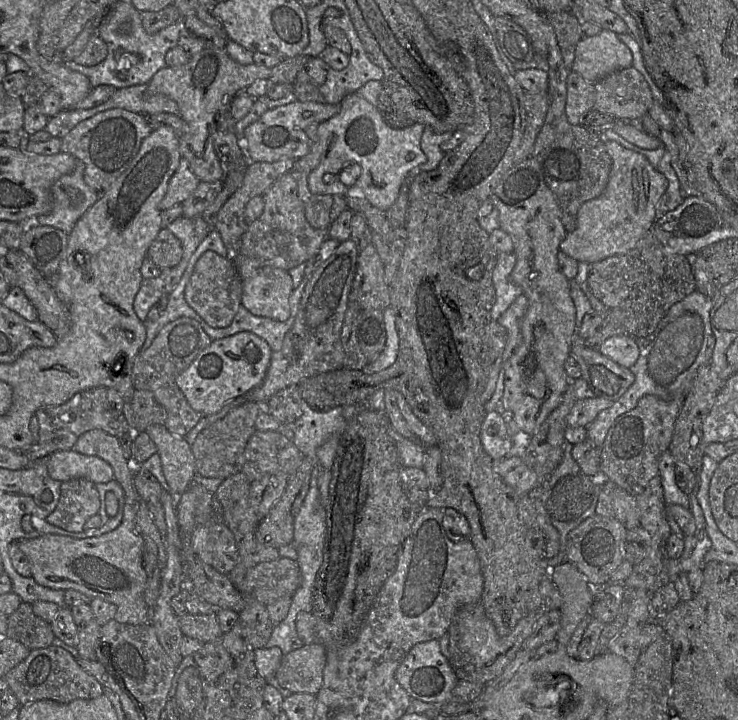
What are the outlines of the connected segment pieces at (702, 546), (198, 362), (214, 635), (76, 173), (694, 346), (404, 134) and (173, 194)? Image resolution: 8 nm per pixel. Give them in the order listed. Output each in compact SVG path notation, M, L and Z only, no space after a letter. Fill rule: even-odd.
M696 475L696 484L693 491L688 495L689 510L695 520L695 533L691 536L684 536L684 550L677 559L666 557L666 571L670 577L670 582L675 581L681 573L688 573L697 569L702 569L704 557L711 548L712 543L706 532L706 522L703 512L697 501L697 491L699 488L699 475Z
M243 331L213 340L176 378L189 405L202 416L217 413L231 400L260 385L269 367L272 350L259 336Z
M217 610L209 614L187 613L179 617L182 634L195 638L203 643L210 642L222 636Z
M77 161L76 167L71 173L60 177L51 187L51 210L46 214L36 217L32 223L51 226L69 234L79 218L100 198L100 193L85 183L83 172L83 163Z
M695 289L670 307L650 335L634 338L639 348L639 357L628 369L633 373L635 380L611 407L602 410L587 427L588 440L601 448L613 422L619 416L634 409L645 395L669 400L673 397L684 397L687 394L699 368L709 364L711 360L715 344L709 318L711 308L712 299Z
M351 93L346 95L342 101L339 103L340 110L332 118L319 123L317 128L317 137L320 144L320 162L318 166L309 174L308 176L308 187L312 194L323 194L331 196L361 196L366 199L373 206L386 211L392 204L395 202L401 186L405 183L406 180L410 180L410 177L414 172L417 171L417 167L427 161L427 157L424 152L421 150L420 141L421 136L424 132L425 125L421 123L416 123L411 126L405 127L403 129L395 129L386 124L383 120L380 112L377 107L369 103L366 99L358 95L357 93Z
M181 157L179 166L169 180L166 194L159 203L161 211L182 204L197 188L200 180L191 170L189 162Z

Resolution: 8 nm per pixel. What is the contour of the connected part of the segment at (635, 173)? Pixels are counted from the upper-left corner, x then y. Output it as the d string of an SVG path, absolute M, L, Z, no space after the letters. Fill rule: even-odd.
M606 141L611 158L609 179L602 194L584 202L577 213L577 227L567 233L559 245L577 262L589 264L631 250L657 220L657 205L667 188L665 176L648 159L615 141Z

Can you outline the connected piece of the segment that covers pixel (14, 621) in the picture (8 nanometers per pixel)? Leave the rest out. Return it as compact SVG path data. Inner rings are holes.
M21 602L8 616L6 637L20 642L29 650L52 645L54 636L50 622L37 616L30 603Z

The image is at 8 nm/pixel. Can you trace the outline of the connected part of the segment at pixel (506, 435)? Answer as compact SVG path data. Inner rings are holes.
M500 408L486 413L480 438L485 452L493 460L498 461L509 455L513 448L512 428Z

